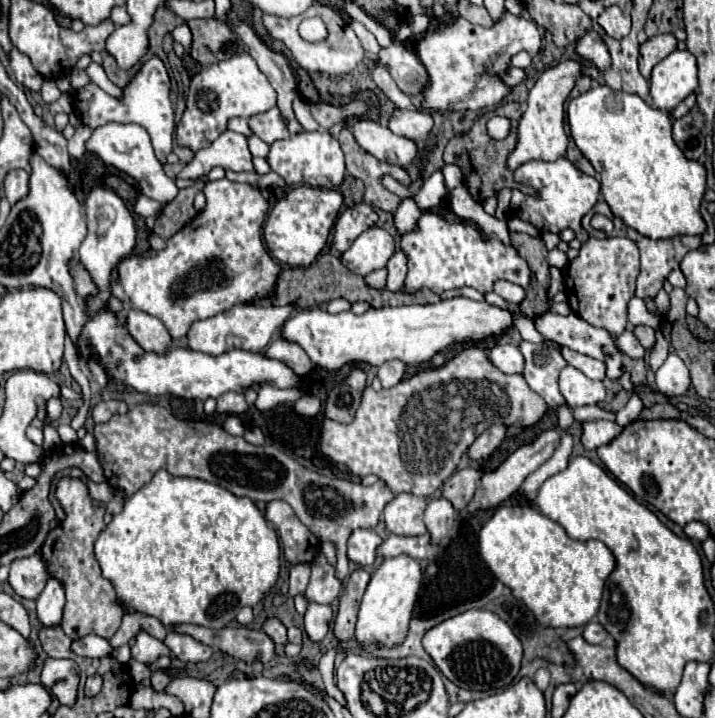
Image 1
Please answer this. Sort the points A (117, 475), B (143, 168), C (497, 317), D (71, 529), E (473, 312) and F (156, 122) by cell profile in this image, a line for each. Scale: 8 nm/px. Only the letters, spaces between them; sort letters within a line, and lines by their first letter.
A
B
C E
D
F

